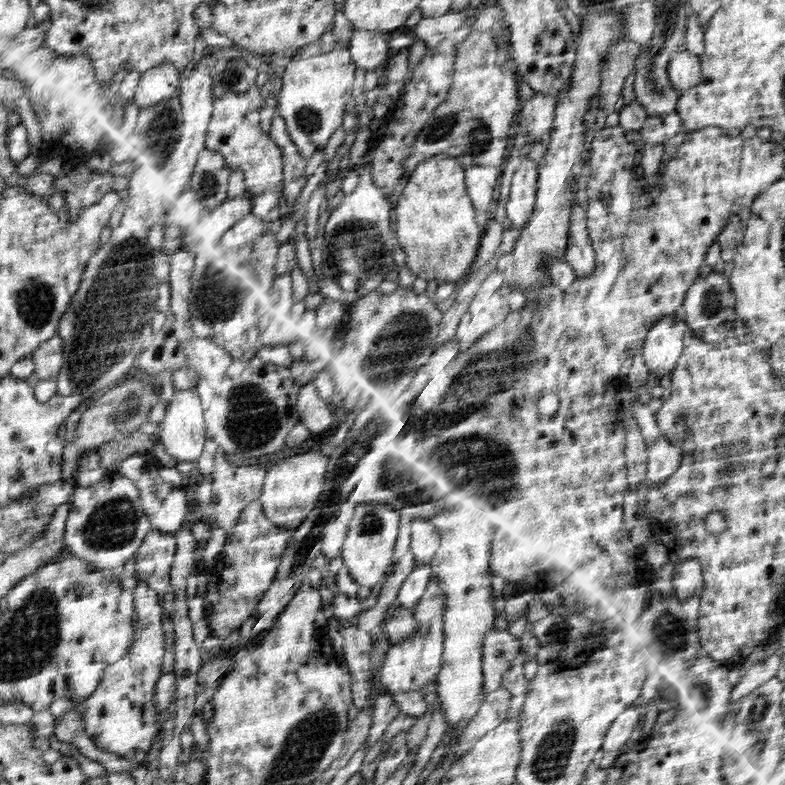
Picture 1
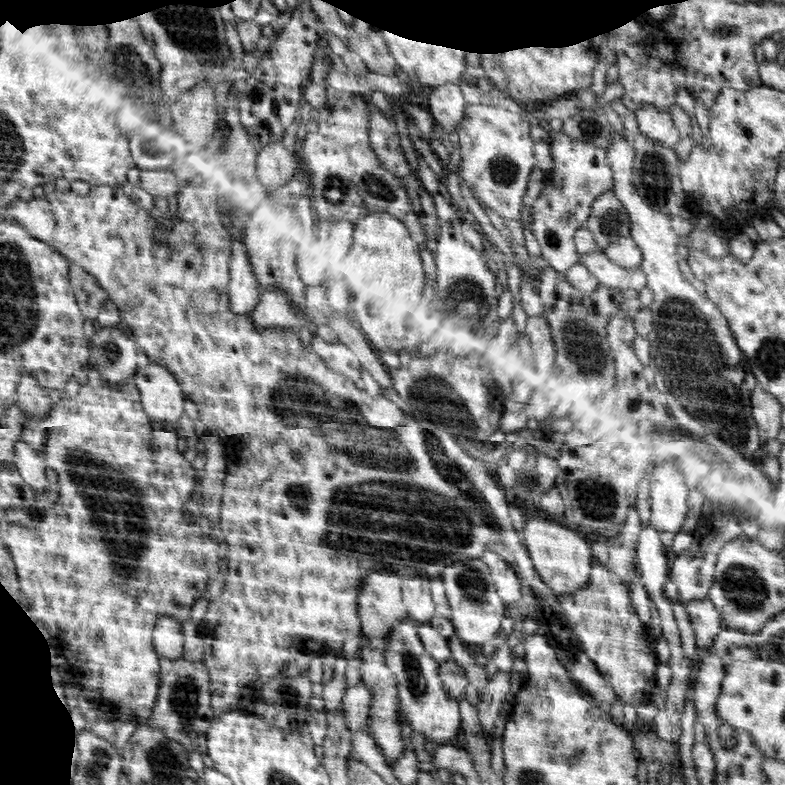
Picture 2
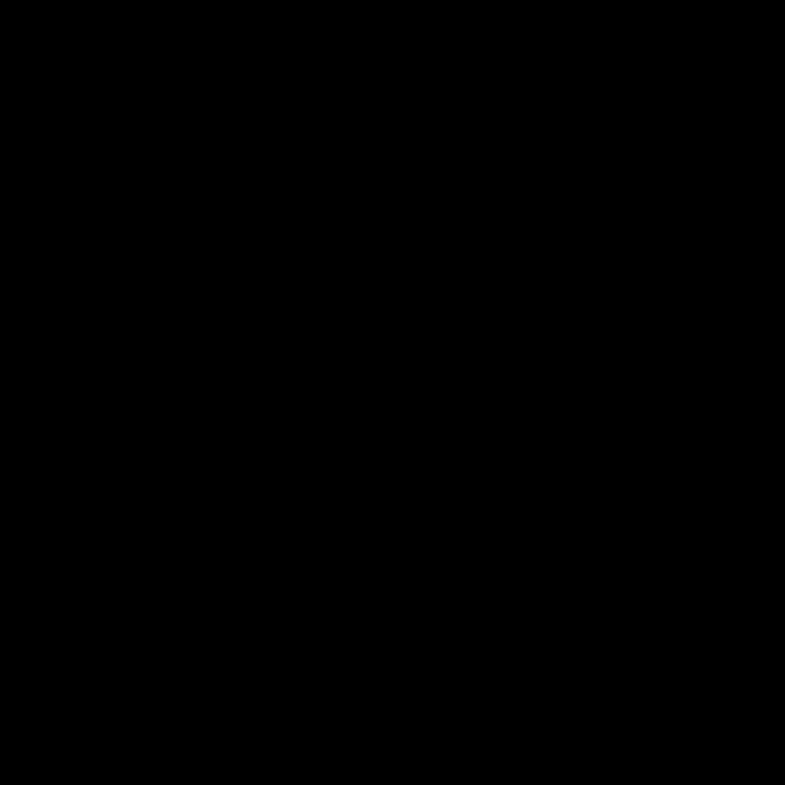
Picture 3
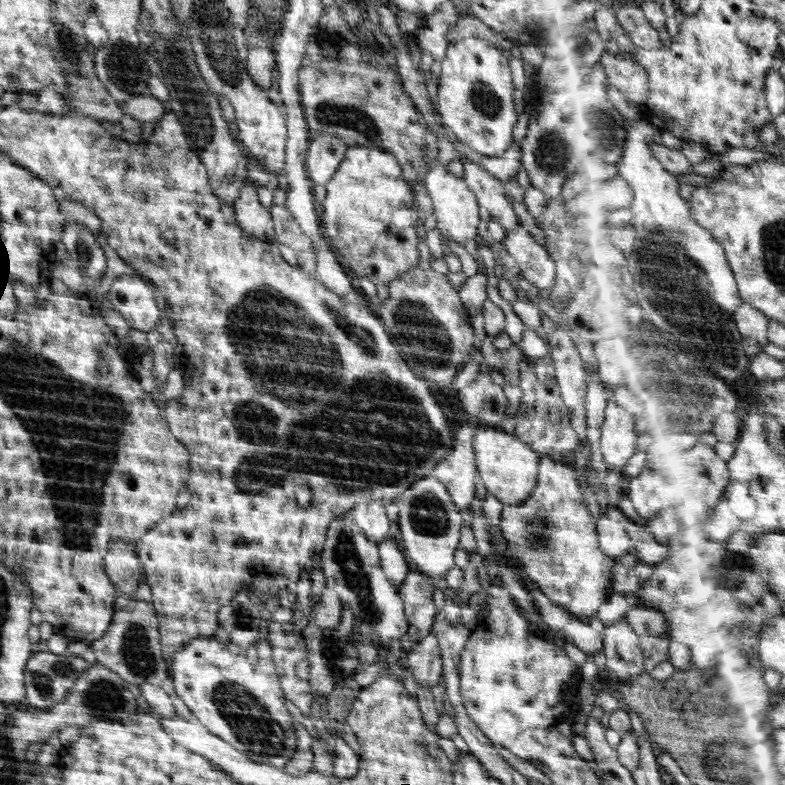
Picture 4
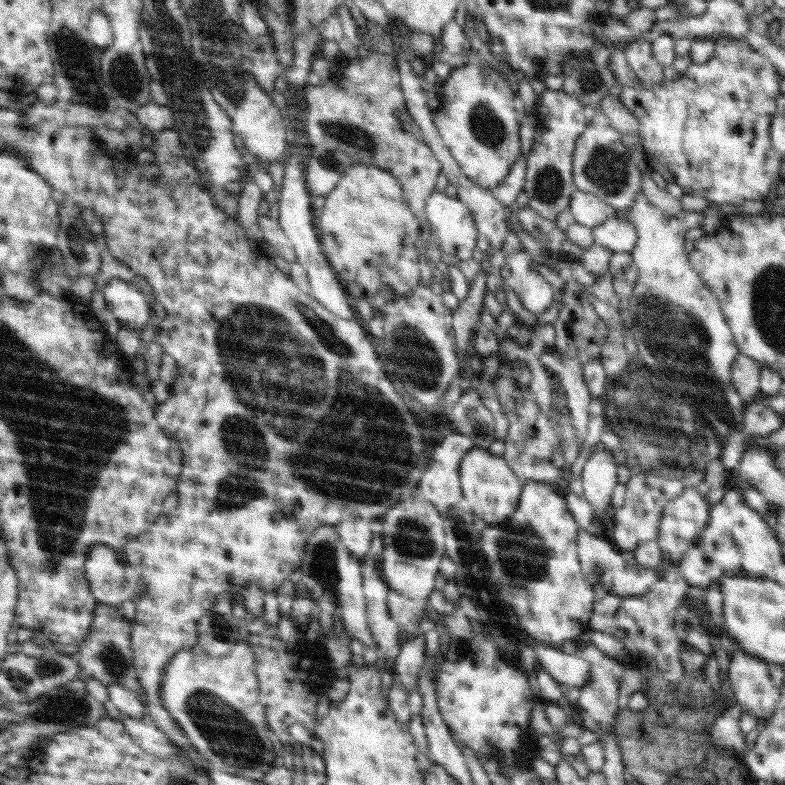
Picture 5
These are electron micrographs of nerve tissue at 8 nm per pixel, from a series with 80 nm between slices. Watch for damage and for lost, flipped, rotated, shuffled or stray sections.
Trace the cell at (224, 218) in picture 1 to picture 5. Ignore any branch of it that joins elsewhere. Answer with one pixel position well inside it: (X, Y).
(618, 234)

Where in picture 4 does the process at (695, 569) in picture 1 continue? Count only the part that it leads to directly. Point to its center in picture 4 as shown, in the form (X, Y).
(124, 569)

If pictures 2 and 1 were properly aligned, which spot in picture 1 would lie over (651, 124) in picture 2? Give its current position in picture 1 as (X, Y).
(162, 78)

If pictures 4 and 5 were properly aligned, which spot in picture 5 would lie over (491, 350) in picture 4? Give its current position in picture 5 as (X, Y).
(480, 374)

